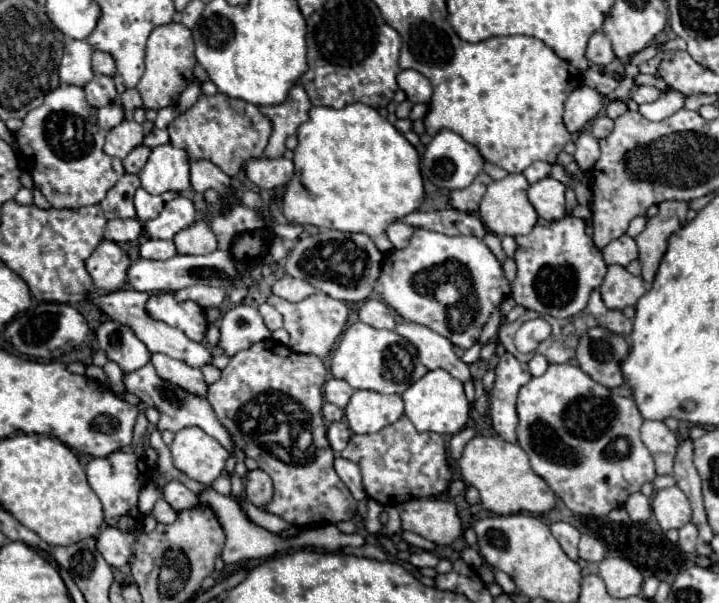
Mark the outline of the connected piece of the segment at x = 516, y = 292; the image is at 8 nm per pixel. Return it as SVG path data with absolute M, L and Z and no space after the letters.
M561 218L551 226L535 226L527 236L515 236L517 276L513 282L513 300L525 310L549 314L553 318L571 318L587 306L587 296L595 290L607 272L607 264L593 240L585 234L581 218Z

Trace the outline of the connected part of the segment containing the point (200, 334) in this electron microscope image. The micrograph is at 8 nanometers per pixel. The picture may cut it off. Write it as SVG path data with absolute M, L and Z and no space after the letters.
M161 292L151 294L145 308L153 320L163 320L165 324L179 328L193 342L201 342L205 338L207 332L205 310L195 302L179 304L171 292Z

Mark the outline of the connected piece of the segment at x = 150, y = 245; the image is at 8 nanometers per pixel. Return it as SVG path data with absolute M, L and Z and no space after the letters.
M145 240L139 246L139 254L141 258L149 258L149 260L167 260L177 252L173 240Z

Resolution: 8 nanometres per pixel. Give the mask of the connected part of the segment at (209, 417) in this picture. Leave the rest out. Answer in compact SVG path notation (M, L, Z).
M145 364L145 366L139 368L139 370L133 370L133 372L123 374L123 384L125 384L125 388L127 388L129 392L137 394L147 406L157 408L157 412L159 412L159 416L161 416L161 418L159 418L159 424L157 424L157 430L159 430L159 432L163 432L163 430L179 432L179 430L189 428L189 426L199 426L201 430L205 430L207 434L211 434L213 438L217 438L229 452L233 450L233 440L231 440L231 436L227 434L227 430L219 424L219 420L217 420L211 404L209 404L207 400L195 396L195 394L189 394L189 392L185 392L185 390L181 390L181 388L165 382L165 380L161 380L161 378L157 376L153 364Z

